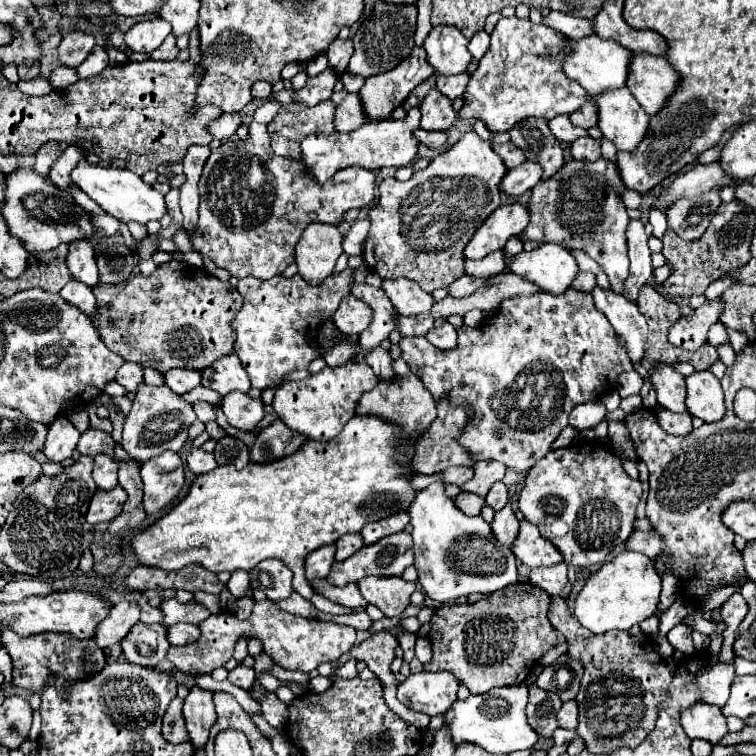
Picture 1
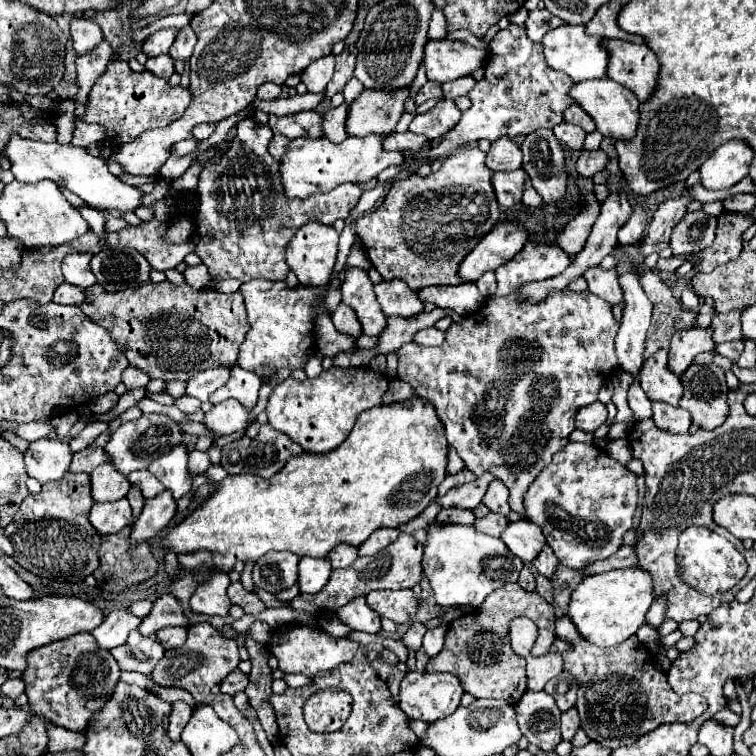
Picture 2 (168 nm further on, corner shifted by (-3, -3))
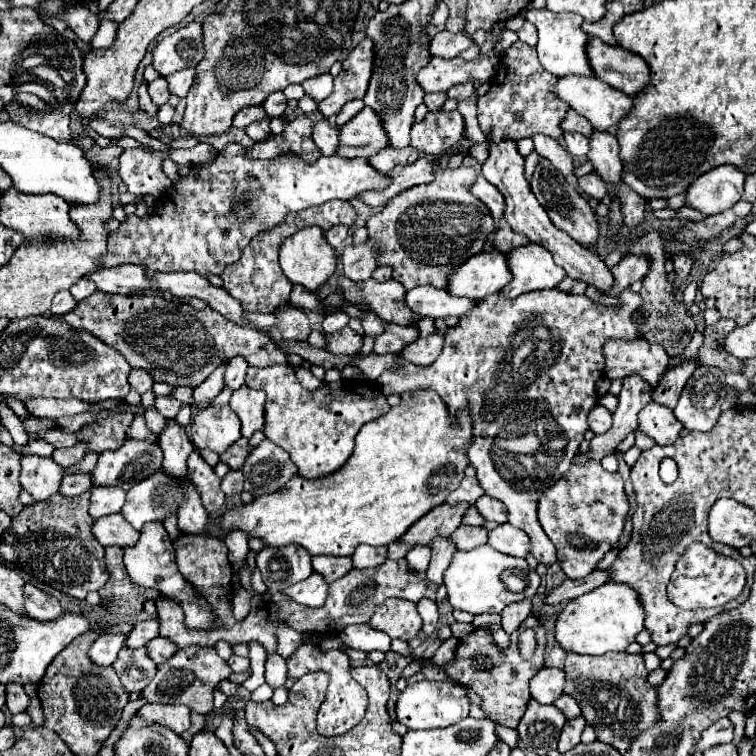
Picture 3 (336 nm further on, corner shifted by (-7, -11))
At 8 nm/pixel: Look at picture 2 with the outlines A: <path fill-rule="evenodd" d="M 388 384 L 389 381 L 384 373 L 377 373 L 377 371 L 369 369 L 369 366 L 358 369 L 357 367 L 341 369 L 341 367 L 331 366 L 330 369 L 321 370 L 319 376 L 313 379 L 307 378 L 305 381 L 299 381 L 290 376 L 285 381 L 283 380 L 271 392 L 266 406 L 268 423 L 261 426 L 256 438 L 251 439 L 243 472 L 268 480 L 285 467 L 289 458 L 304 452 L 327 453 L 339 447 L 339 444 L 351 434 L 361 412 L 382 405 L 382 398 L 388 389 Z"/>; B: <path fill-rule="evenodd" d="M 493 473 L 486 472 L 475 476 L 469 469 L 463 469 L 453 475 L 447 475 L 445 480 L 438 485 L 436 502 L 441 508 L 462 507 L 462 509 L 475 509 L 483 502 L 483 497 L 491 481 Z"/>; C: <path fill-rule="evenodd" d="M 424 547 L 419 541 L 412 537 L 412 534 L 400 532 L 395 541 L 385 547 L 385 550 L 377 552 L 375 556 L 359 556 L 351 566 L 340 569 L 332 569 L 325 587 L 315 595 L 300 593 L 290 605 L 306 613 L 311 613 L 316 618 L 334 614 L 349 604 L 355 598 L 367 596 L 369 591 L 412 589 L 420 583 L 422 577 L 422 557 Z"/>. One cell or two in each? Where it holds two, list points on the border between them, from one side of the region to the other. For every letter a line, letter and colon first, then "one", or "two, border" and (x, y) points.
A: two, border (268, 423), (284, 432), (304, 451)
B: two, border (476, 477), (468, 482), (454, 486), (441, 496), (437, 496)
C: one

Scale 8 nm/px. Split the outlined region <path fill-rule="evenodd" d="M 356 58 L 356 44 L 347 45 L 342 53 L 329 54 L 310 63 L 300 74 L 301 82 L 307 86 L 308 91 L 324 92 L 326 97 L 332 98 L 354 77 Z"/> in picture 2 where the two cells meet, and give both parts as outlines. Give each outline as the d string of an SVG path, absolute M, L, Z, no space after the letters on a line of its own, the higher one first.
M356 44L347 45L342 49L342 53L334 55L334 74L325 89L325 96L332 98L341 92L347 82L354 77L354 67L356 64L357 49Z
M334 54L317 59L317 62L309 64L300 74L301 82L307 86L307 90L313 93L325 92L327 84L334 74Z

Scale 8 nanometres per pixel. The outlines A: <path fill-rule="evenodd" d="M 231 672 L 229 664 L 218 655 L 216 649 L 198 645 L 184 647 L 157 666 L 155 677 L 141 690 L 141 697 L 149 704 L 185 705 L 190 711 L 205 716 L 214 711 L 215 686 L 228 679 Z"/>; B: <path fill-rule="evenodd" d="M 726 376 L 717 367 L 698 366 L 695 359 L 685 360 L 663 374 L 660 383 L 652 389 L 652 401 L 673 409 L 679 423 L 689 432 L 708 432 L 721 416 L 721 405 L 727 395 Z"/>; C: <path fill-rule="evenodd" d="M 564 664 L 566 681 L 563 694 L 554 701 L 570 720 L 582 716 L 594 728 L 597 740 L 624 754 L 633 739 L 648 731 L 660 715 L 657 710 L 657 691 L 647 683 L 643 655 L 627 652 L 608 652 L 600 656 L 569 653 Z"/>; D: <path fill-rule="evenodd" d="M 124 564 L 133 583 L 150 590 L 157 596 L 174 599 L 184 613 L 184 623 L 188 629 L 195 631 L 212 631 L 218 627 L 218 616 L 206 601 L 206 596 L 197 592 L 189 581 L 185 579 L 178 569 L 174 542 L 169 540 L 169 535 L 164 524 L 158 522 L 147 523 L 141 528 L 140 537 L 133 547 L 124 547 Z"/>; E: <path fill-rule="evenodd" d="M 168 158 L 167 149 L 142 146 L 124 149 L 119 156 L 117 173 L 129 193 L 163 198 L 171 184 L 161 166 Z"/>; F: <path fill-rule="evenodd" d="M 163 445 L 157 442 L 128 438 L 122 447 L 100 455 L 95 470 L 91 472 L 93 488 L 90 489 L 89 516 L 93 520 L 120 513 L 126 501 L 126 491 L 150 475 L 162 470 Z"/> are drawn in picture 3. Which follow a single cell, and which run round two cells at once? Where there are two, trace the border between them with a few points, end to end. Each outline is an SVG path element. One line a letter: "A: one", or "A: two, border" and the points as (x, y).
A: one
B: two, border (697, 365), (686, 380), (674, 409)
C: two, border (563, 692), (568, 694), (578, 704), (582, 715)
D: one
E: one
F: two, border (93, 486), (120, 486), (125, 491)

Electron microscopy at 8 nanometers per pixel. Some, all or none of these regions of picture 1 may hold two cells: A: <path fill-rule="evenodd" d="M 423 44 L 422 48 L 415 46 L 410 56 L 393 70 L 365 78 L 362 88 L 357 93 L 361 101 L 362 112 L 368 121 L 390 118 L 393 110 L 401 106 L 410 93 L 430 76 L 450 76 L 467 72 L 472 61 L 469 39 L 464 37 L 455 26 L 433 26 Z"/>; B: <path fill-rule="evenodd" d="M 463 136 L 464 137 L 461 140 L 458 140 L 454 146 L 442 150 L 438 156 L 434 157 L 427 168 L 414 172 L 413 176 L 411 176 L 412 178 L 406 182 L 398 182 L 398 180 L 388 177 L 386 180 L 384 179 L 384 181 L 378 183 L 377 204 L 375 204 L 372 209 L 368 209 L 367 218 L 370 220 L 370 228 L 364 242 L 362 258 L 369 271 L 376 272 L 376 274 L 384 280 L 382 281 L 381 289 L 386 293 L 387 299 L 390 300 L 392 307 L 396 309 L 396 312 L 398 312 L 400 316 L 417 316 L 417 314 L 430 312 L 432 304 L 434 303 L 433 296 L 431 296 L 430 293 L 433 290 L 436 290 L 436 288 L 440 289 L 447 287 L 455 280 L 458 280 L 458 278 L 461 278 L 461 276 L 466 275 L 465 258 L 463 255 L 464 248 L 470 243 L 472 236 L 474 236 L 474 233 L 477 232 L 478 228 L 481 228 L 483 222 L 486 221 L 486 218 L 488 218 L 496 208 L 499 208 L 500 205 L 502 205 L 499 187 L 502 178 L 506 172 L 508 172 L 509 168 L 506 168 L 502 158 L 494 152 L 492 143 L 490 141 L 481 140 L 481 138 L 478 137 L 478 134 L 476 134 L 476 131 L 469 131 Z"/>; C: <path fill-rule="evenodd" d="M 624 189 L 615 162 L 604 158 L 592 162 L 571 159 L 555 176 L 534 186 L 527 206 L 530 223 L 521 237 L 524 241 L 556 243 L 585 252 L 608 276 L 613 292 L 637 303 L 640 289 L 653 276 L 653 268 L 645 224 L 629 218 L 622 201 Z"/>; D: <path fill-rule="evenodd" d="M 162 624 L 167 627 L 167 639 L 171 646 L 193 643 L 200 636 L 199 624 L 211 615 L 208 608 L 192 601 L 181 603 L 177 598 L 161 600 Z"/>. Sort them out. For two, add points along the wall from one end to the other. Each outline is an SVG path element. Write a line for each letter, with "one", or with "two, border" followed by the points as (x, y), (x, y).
A: two, border (423, 47), (426, 55), (425, 59), (434, 74)
B: two, border (384, 280), (400, 276), (407, 277), (429, 293)
C: two, border (630, 218), (625, 227), (628, 274), (624, 283), (623, 294)
D: two, border (198, 625), (189, 622), (178, 622), (167, 627)

